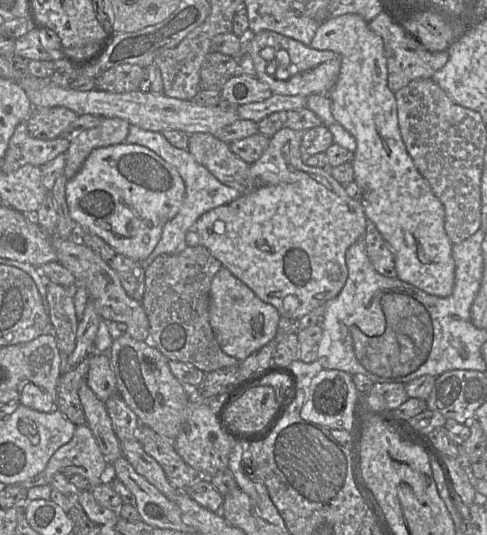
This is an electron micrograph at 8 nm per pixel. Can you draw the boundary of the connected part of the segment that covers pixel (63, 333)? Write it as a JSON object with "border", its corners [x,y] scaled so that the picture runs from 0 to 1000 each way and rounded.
{"border":[[[86,516],[86,529],[92,535],[101,598],[115,619],[115,641],[127,675],[127,662],[142,665],[154,650],[160,594],[154,587],[150,555],[158,535],[152,531],[144,536],[129,536],[92,516]]]}

